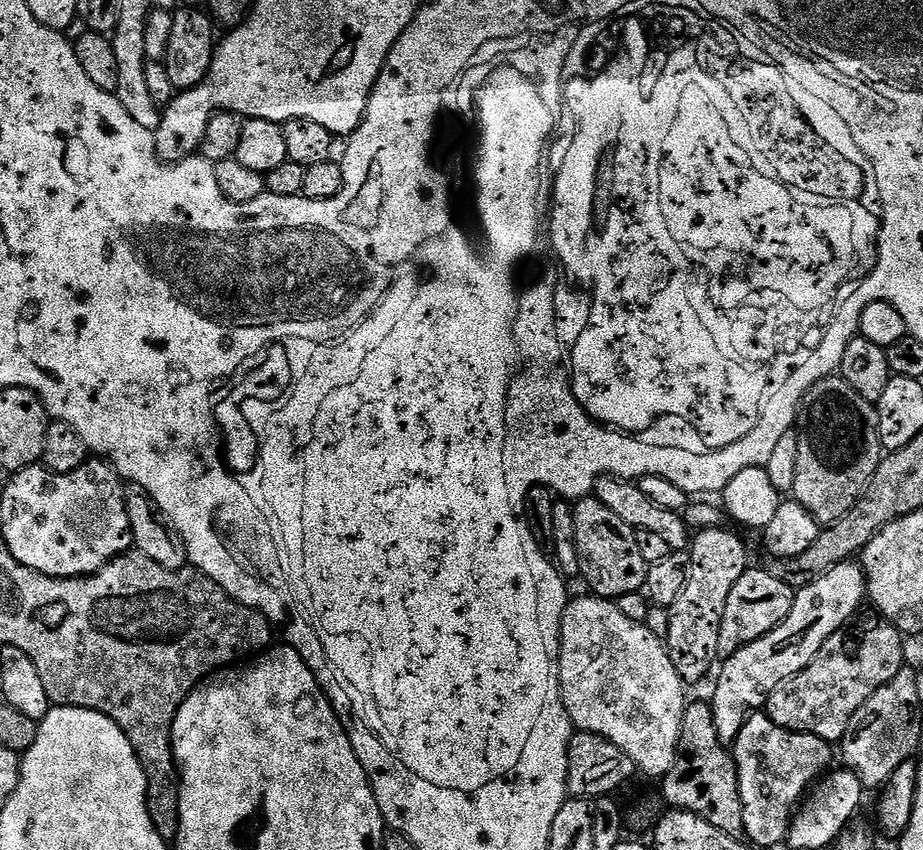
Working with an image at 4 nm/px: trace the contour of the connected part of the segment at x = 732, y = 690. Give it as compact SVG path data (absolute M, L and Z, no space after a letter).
M852 562L842 563L811 580L791 597L788 611L784 613L784 620L778 627L750 642L745 648L739 648L721 663L724 665L720 668L716 689L710 697L717 729L724 730L727 724L734 723L743 714L744 708L763 709L768 695L791 676L801 672L816 657L826 638L847 625L844 623L855 614L866 596L864 573L854 565Z

